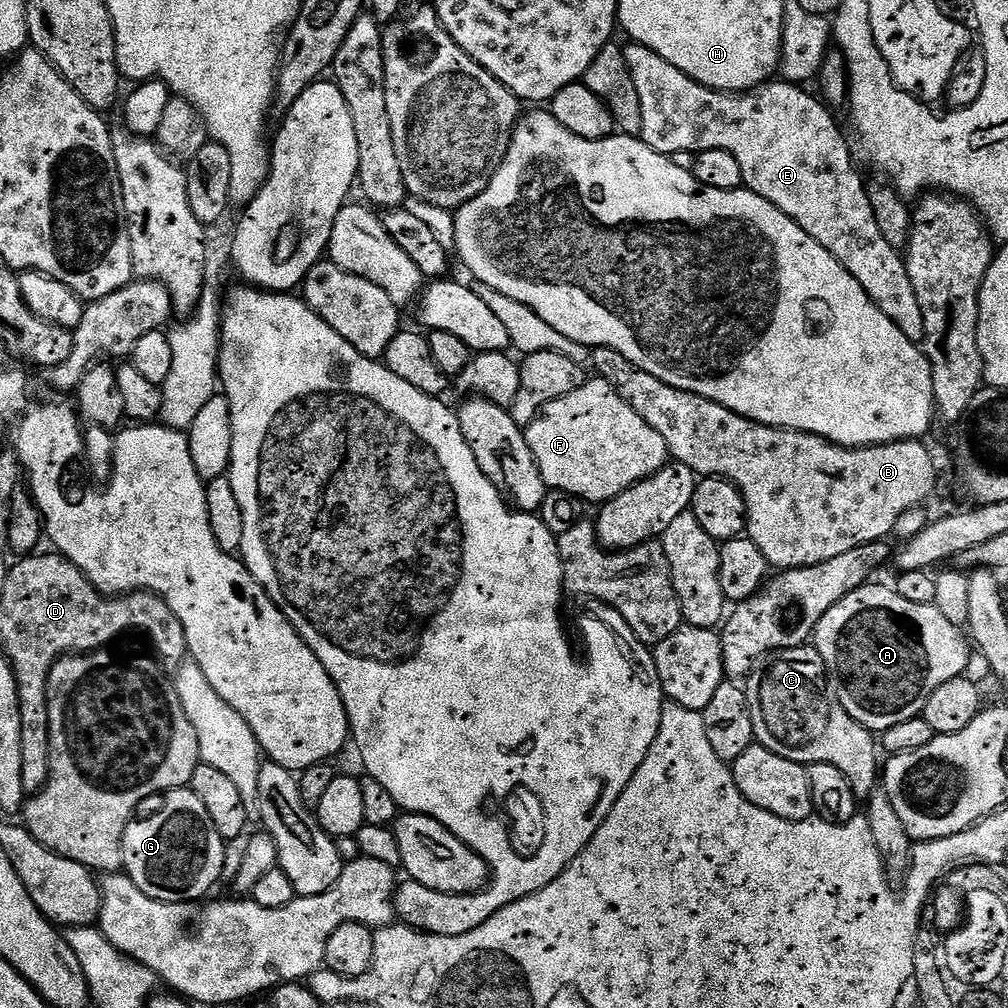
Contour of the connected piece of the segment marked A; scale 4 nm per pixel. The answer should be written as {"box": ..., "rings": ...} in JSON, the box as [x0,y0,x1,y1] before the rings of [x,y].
{"box":[814,583,982,736],"rings":[[[866,583],[858,590],[846,594],[846,598],[842,598],[834,606],[830,606],[830,610],[826,610],[826,614],[818,622],[814,633],[814,646],[818,650],[818,654],[822,654],[822,662],[827,675],[834,681],[834,696],[838,704],[840,700],[841,706],[848,711],[849,718],[857,720],[861,729],[871,730],[873,733],[876,731],[876,734],[882,734],[890,726],[898,726],[898,722],[910,722],[910,718],[915,716],[923,716],[926,722],[930,722],[933,730],[941,736],[949,736],[955,732],[966,730],[966,726],[970,726],[970,722],[974,722],[974,718],[982,711],[982,703],[980,704],[981,685],[968,680],[965,676],[970,657],[970,649],[968,650],[968,646],[970,647],[969,637],[965,635],[960,626],[950,622],[934,604],[909,602],[907,598],[902,598],[902,594],[896,592],[895,587],[888,585],[887,588],[884,584],[876,583]]]}

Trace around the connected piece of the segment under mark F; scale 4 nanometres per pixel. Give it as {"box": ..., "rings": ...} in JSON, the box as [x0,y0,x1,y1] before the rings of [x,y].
{"box":[526,378,670,506],"rings":[[[599,378],[585,379],[570,394],[547,404],[540,410],[540,415],[527,425],[526,435],[538,470],[549,489],[574,494],[585,502],[593,500],[596,506],[603,505],[605,500],[618,498],[618,494],[622,494],[627,488],[633,488],[638,482],[649,480],[670,460],[662,434],[651,428],[617,394],[610,382]]]}

